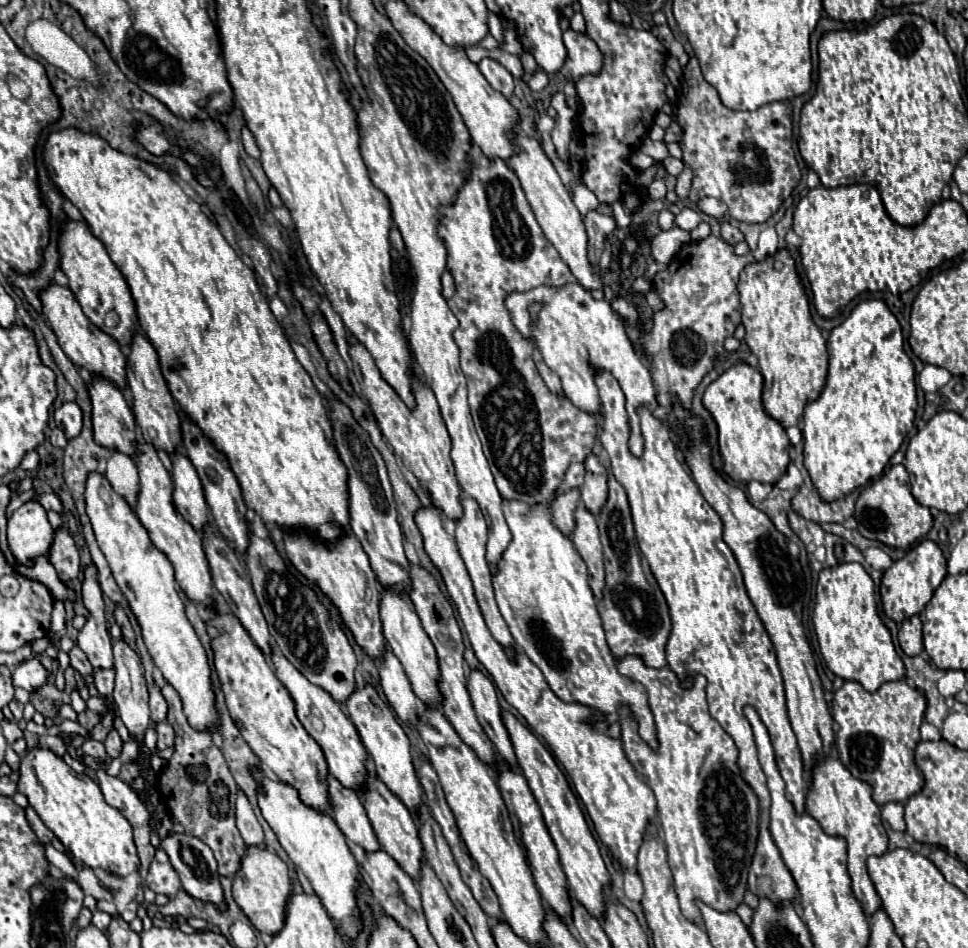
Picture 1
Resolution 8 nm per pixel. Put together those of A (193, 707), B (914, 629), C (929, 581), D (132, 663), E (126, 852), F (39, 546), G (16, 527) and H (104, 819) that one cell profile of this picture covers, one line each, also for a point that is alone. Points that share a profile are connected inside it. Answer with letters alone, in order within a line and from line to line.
A
B
C
D
E H
F G

